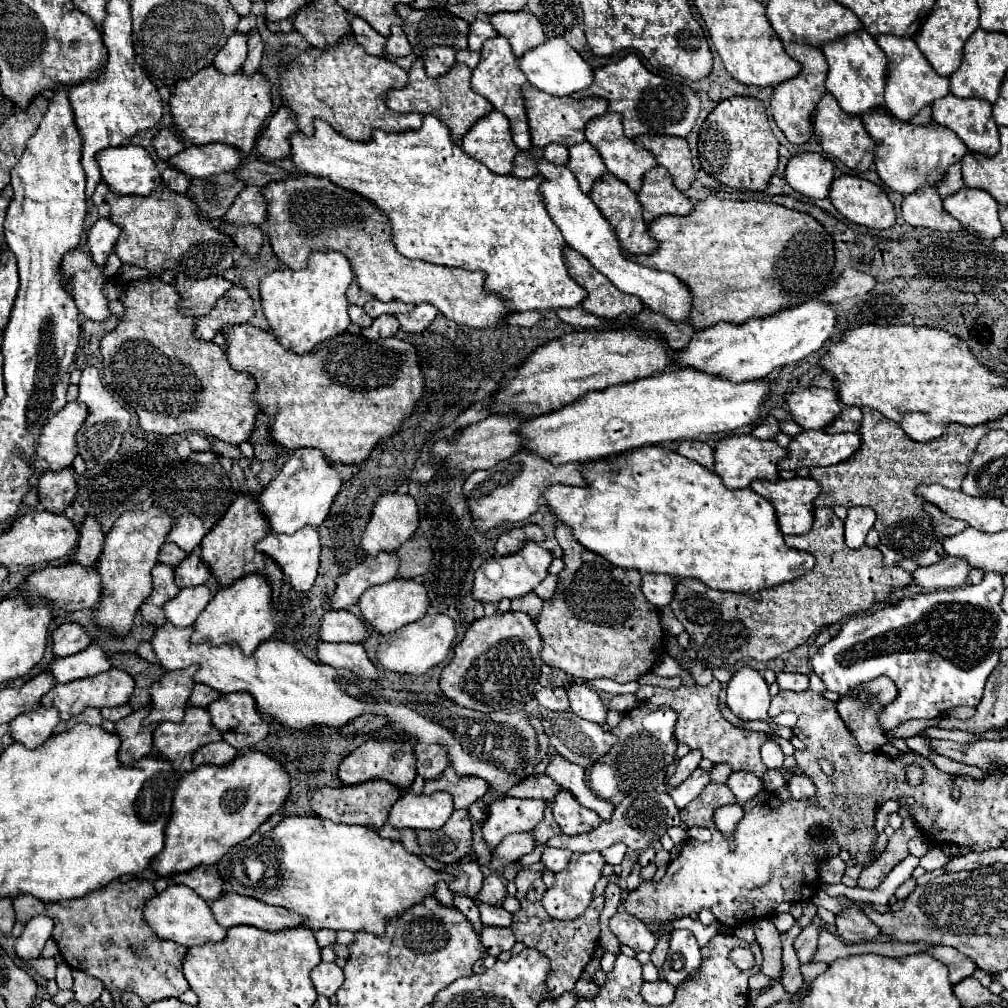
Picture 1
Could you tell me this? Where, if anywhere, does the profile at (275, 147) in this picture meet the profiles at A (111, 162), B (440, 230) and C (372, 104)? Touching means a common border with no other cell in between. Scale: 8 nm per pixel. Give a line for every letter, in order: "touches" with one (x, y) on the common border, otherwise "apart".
A: apart
B: touches (289, 141)
C: touches (293, 114)

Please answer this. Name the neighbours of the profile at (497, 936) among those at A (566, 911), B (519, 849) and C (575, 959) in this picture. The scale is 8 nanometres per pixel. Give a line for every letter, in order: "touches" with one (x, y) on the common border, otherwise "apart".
A: apart
B: apart
C: touches (513, 933)

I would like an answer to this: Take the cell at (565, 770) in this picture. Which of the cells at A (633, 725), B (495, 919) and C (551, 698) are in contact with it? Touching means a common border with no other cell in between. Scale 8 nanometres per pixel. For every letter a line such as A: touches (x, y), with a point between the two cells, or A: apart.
A: touches (595, 793)
B: apart
C: apart

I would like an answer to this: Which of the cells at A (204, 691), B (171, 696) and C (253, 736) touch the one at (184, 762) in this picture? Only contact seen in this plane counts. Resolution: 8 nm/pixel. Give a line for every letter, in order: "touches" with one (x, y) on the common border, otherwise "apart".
A: touches (196, 706)
B: touches (174, 721)
C: touches (212, 724)

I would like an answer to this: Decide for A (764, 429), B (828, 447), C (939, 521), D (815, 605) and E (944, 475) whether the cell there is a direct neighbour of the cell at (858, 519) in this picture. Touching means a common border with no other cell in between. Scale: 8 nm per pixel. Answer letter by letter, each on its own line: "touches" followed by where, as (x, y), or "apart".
A: apart
B: apart
C: apart
D: touches (845, 541)
E: touches (867, 506)

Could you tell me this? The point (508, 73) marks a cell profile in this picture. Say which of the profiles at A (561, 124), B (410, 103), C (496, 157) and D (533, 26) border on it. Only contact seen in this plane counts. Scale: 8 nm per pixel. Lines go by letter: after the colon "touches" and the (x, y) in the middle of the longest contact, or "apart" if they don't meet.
A: touches (525, 113)
B: touches (478, 92)
C: touches (509, 127)
D: touches (509, 44)

